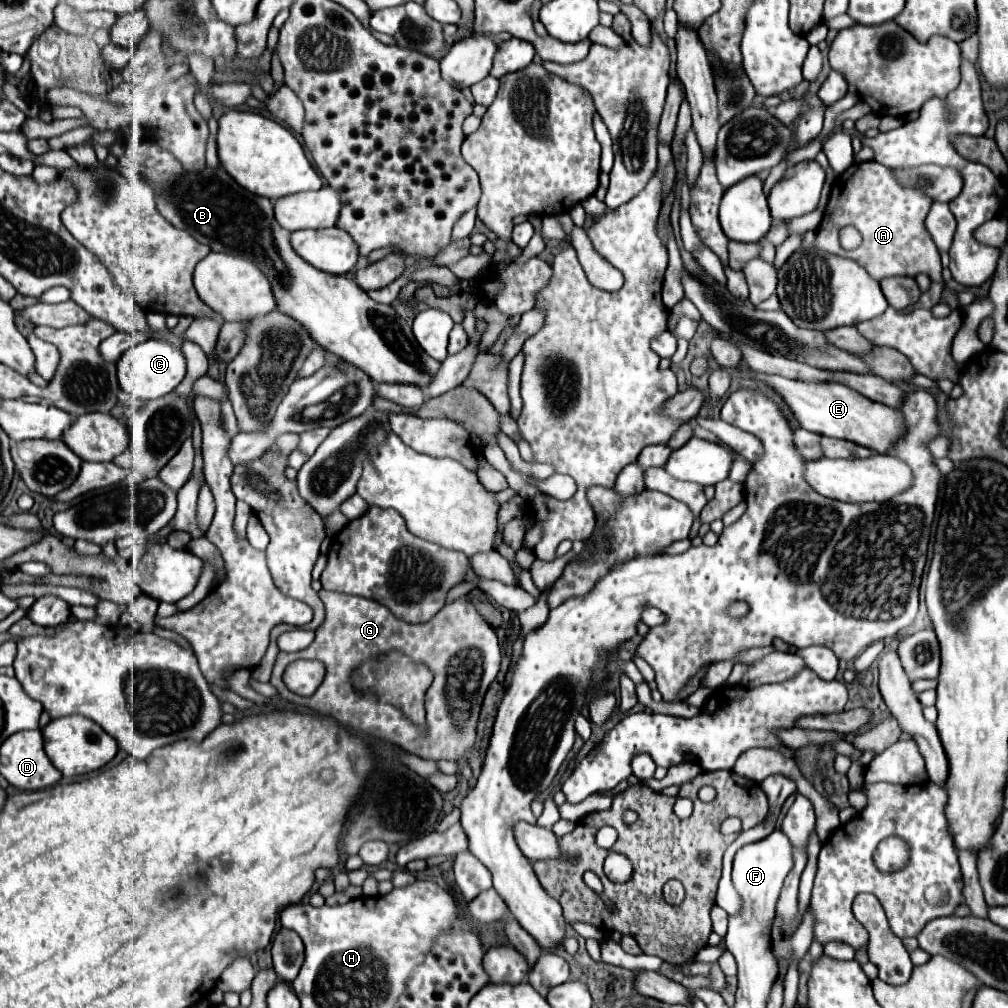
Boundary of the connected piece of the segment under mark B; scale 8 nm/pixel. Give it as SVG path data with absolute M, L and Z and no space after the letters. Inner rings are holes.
M206 167L200 173L182 173L166 191L156 193L156 205L166 221L184 229L212 251L256 259L258 267L272 283L278 311L296 319L320 347L360 367L372 381L414 383L424 389L438 371L440 363L420 349L414 341L412 327L398 313L394 329L392 305L372 301L368 293L346 279L346 275L332 275L306 263L292 249L290 231L278 225L272 201L240 187L222 167Z

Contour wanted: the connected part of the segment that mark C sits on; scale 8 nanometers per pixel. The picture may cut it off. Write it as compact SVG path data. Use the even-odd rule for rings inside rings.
M148 339L128 349L124 357L120 357L116 367L118 367L120 387L124 389L124 393L128 397L142 399L142 401L150 401L150 399L168 395L170 391L174 391L180 385L180 381L186 375L186 359L182 351L164 339Z

